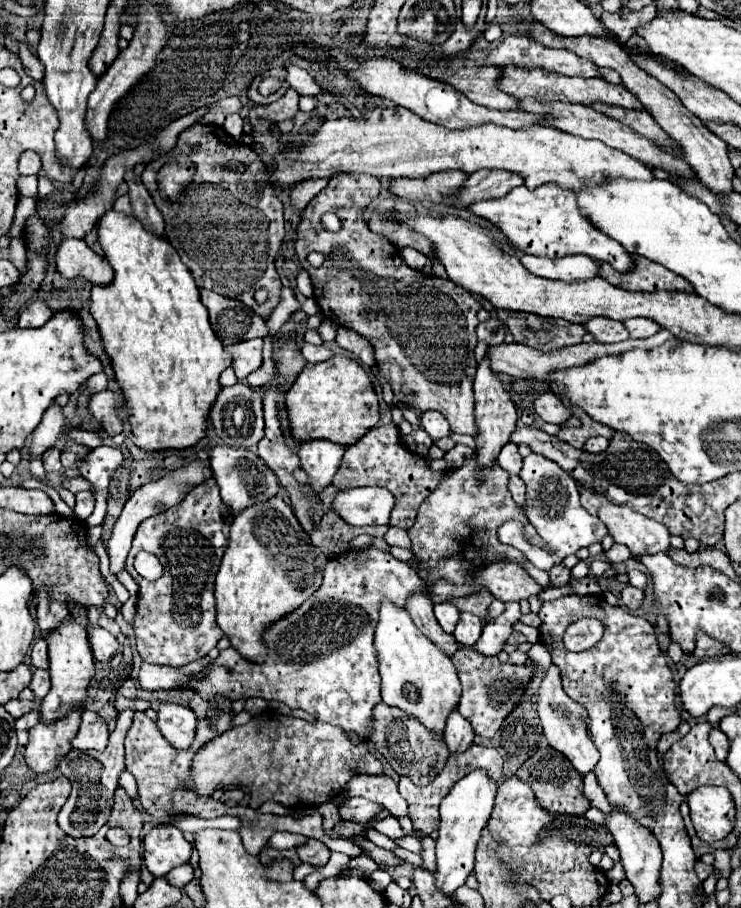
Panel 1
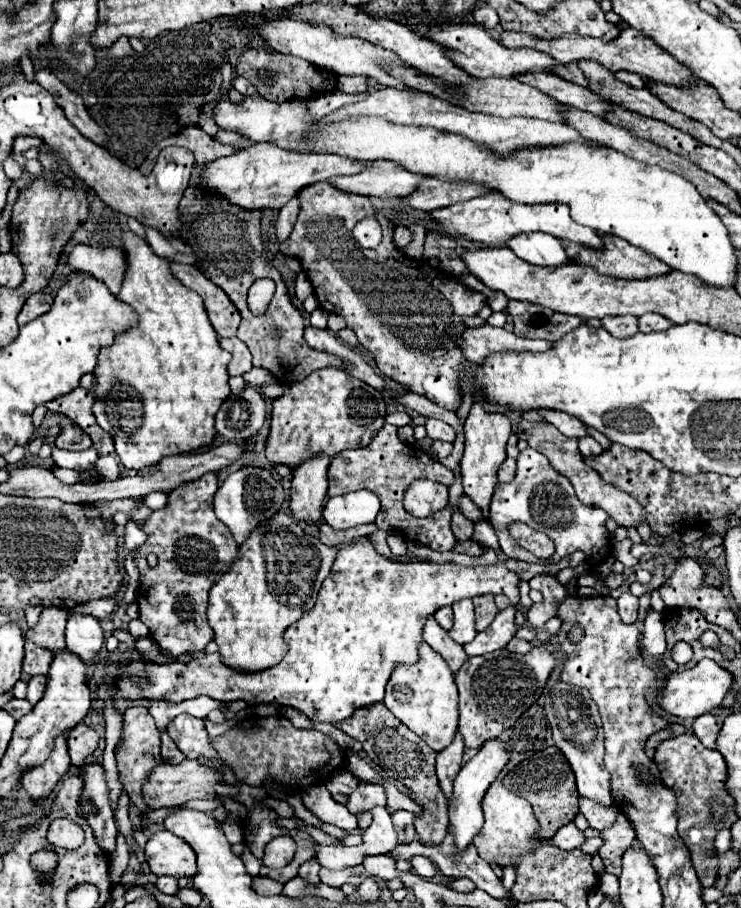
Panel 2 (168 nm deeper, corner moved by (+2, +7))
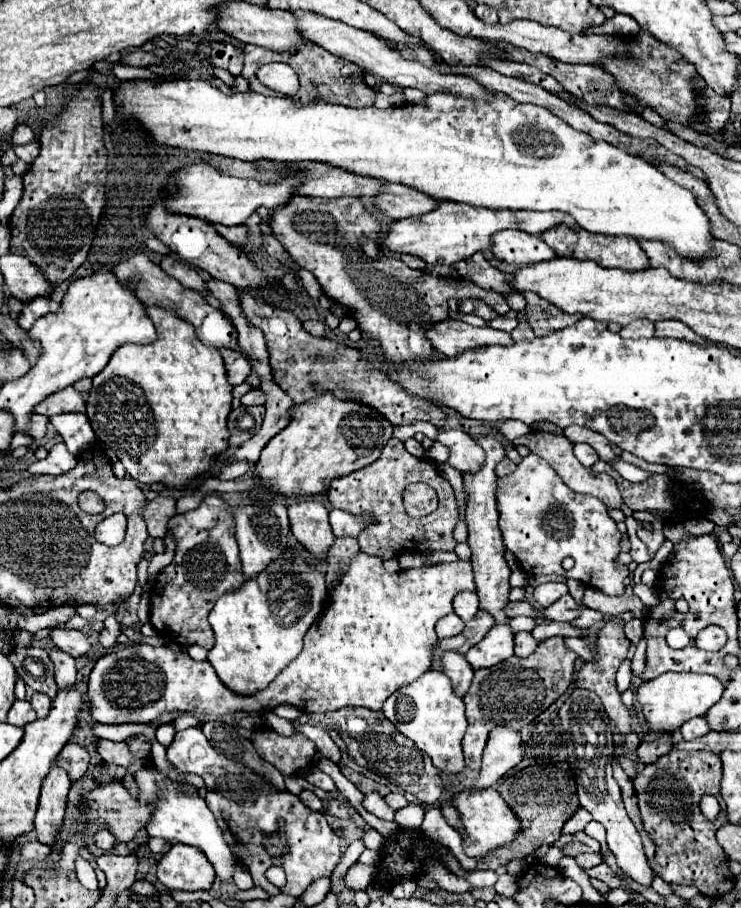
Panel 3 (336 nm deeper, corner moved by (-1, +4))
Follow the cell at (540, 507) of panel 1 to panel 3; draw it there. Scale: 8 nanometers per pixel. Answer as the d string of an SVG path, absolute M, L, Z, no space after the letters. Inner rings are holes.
M538 455L524 457L512 475L498 479L496 499L504 545L516 555L520 567L528 575L558 573L600 589L610 597L626 593L624 579L630 573L626 567L614 565L614 559L620 553L618 543L622 533L616 529L616 521L608 515L608 507L596 497L568 489L544 459ZM564 557L574 559L570 571L562 567Z

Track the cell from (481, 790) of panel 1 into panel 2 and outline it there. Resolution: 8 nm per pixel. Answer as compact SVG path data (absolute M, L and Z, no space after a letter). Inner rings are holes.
M489 740L485 742L475 758L471 758L461 772L457 774L453 782L453 798L449 804L449 828L455 836L457 850L463 850L469 842L473 842L473 836L481 830L483 826L483 810L481 810L481 796L485 796L487 788L493 784L493 780L499 776L499 772L505 768L509 762L509 752L501 740Z

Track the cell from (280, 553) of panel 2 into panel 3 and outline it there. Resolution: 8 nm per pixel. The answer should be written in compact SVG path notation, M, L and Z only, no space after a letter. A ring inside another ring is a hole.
M288 545L266 571L244 581L234 593L224 593L210 611L216 643L208 661L232 691L252 695L264 689L302 651L302 637L320 615L328 593L326 575L304 557L302 549Z

